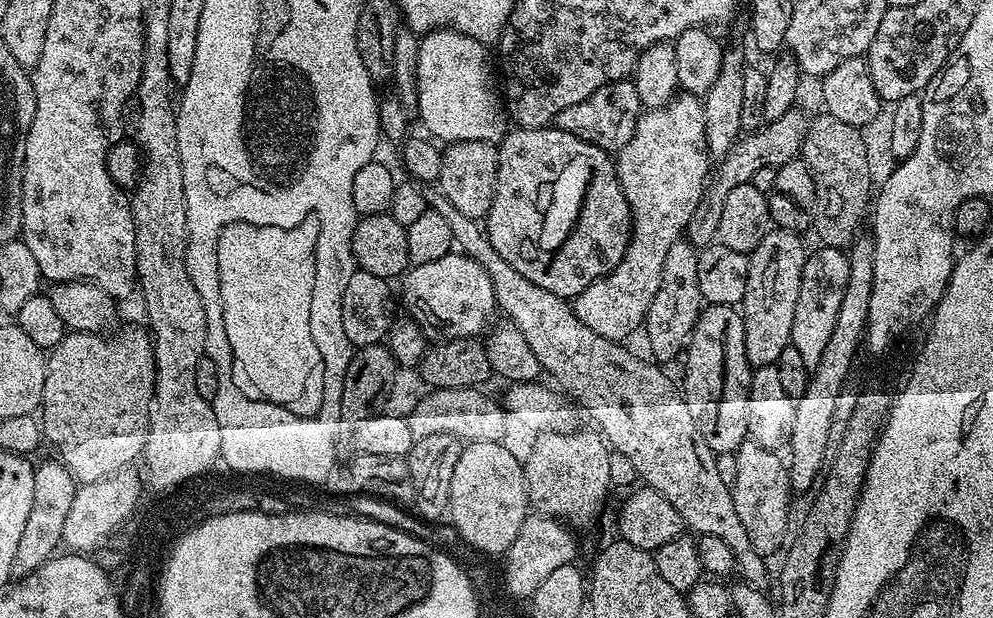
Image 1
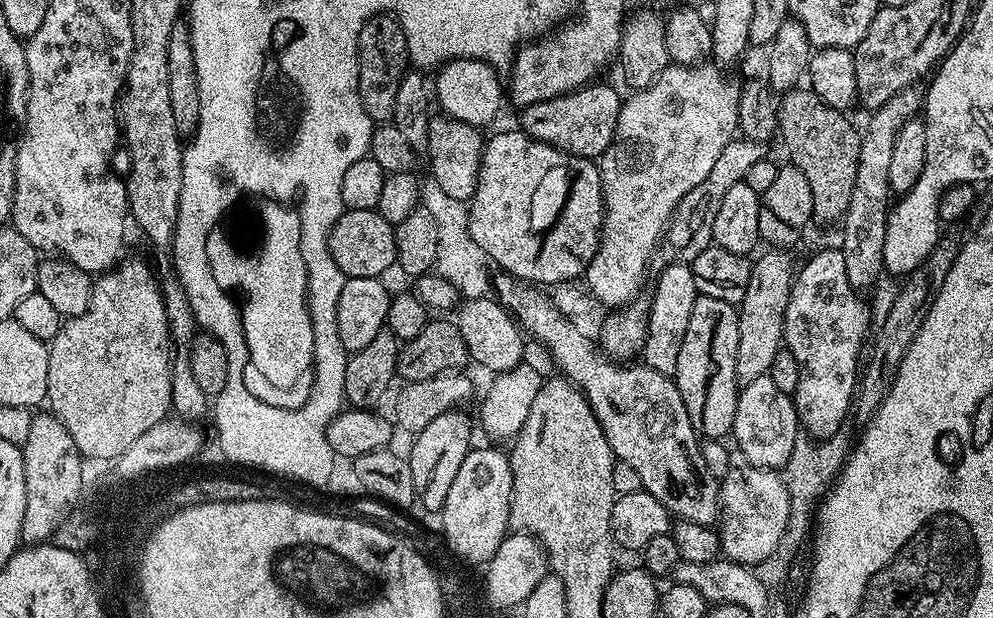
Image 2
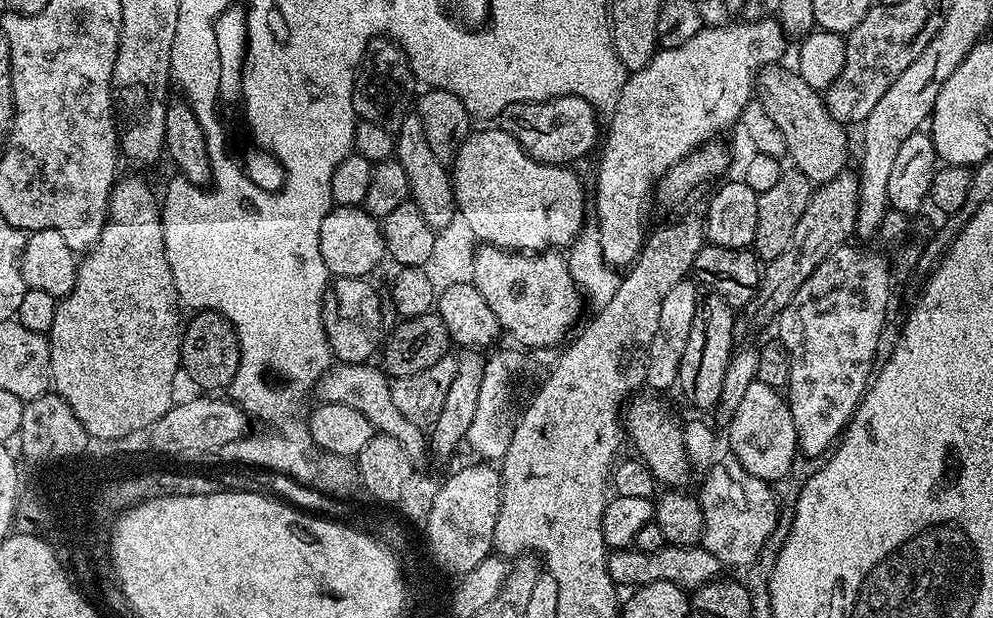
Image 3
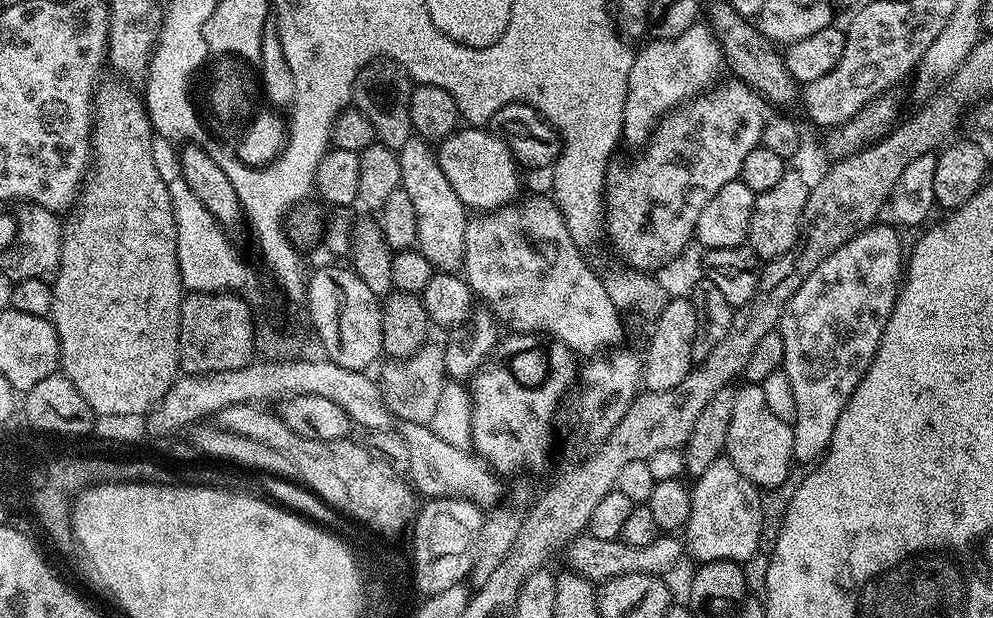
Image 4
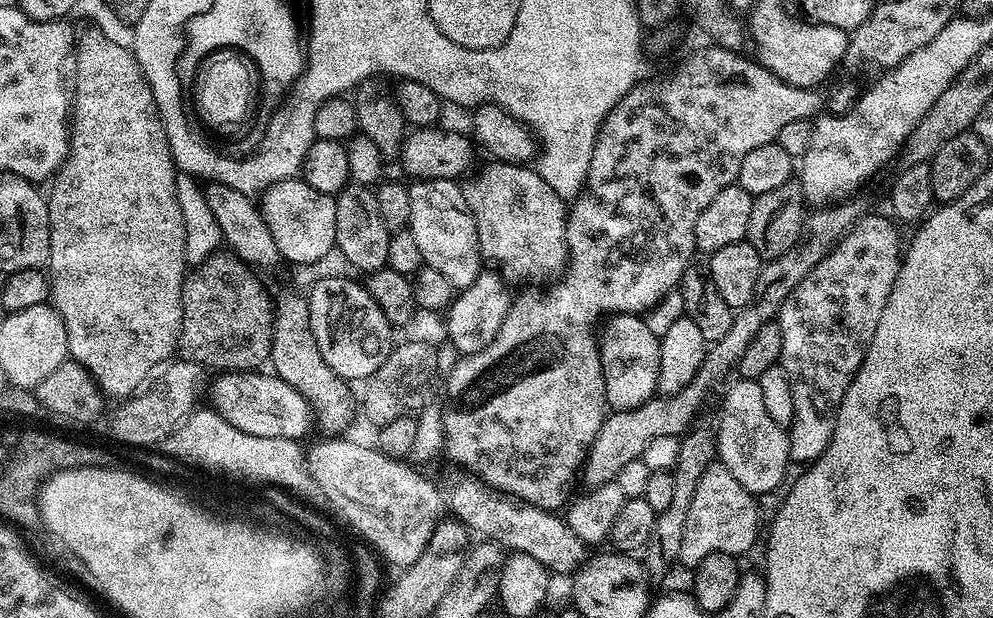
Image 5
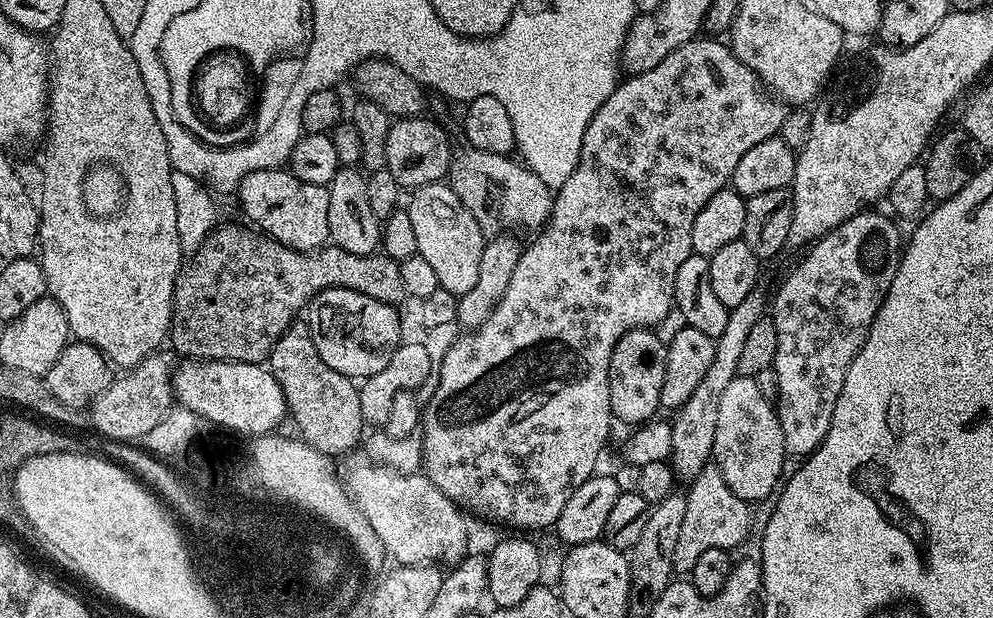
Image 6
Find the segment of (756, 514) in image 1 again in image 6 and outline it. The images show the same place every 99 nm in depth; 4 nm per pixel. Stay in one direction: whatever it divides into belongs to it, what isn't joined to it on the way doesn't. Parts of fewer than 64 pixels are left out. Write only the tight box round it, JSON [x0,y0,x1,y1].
[672,466,752,574]

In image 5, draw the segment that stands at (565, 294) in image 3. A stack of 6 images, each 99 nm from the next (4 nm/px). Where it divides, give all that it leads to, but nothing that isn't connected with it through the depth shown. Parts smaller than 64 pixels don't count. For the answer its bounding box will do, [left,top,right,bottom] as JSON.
[463,162,660,410]

